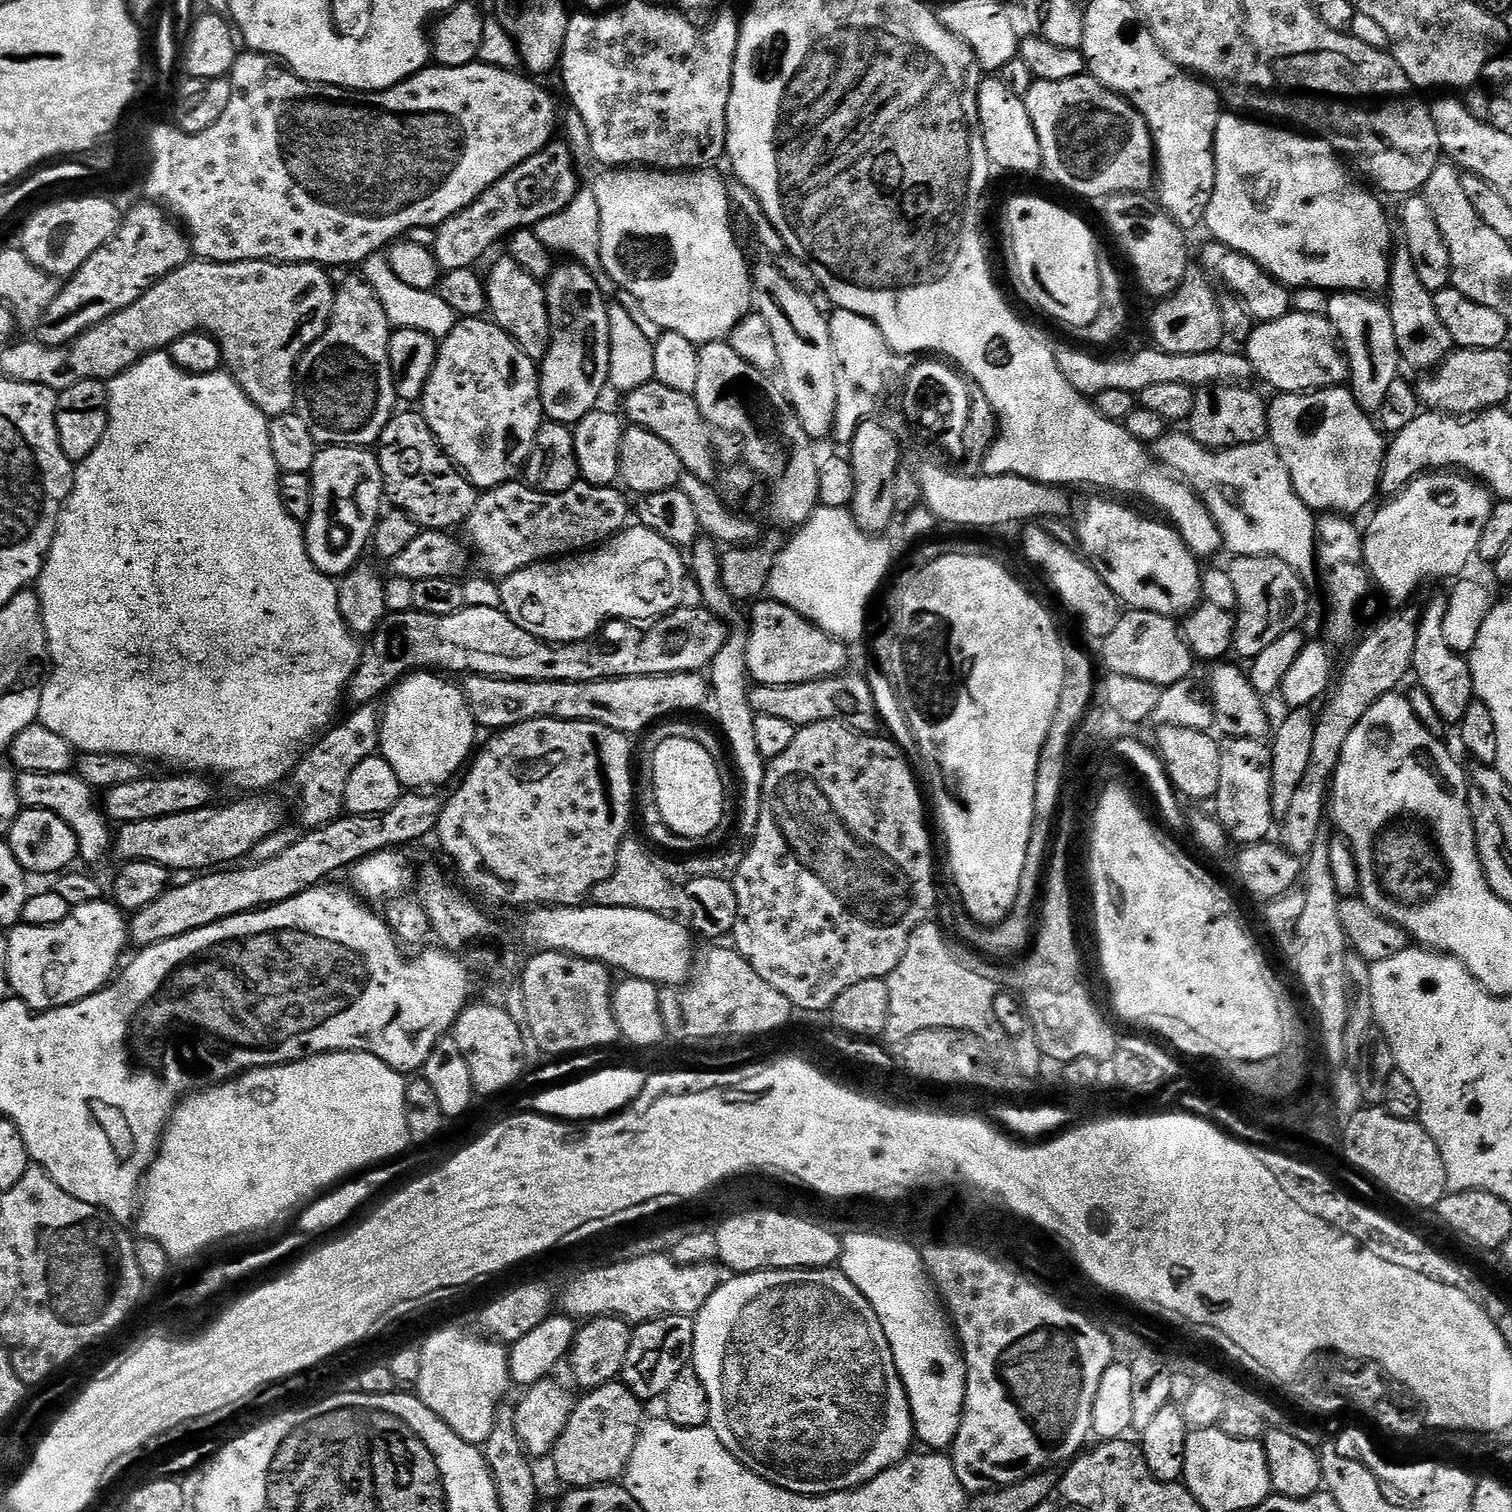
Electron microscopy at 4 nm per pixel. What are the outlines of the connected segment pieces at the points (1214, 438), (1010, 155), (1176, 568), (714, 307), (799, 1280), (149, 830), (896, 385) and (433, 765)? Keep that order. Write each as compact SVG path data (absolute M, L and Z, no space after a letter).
M1214 384L1199 389L1190 421L1190 434L1204 448L1219 450L1268 440L1268 404L1244 384Z
M984 78L981 79L980 89L978 90L978 110L980 111L980 128L984 131L988 158L993 165L997 169L1005 168L1008 172L1037 171L1039 173L1044 159L1042 158L1042 150L1038 142L1038 134L1034 130L1034 122L1030 122L1030 114L1026 110L1023 99L1010 94L1010 90L1006 90L1006 86L1002 86L1000 79Z
M1096 494L1093 500L1085 502L1084 509L1076 520L1076 536L1080 539L1079 551L1104 579L1106 586L1110 586L1117 598L1132 610L1146 610L1173 618L1180 618L1191 612L1202 600L1202 564L1188 549L1180 533L1171 523L1159 524L1156 520L1147 520L1146 517L1139 516L1134 509L1127 508L1124 504L1115 504L1112 500L1103 500L1100 496L1103 495Z
M612 166L601 171L604 173L590 184L594 198L598 198L598 210L602 210L602 266L606 274L614 278L617 289L624 291L625 288L636 299L637 306L644 311L643 319L649 325L657 324L657 329L682 334L697 346L709 344L715 340L727 340L734 326L738 326L741 318L748 315L754 308L750 263L748 264L735 234L732 233L734 212L728 199L728 186L725 177L722 178L712 171L716 170L657 170L647 166Z
M822 1268L819 1270L765 1270L763 1272L736 1274L731 1278L733 1280L725 1279L721 1283L720 1288L714 1290L714 1294L710 1294L710 1298L702 1306L702 1310L696 1313L694 1317L696 1333L694 1334L694 1342L692 1343L691 1358L691 1363L695 1367L702 1386L706 1386L708 1405L710 1406L708 1424L714 1430L714 1434L718 1434L722 1446L726 1446L726 1450L730 1450L730 1454L737 1456L751 1472L758 1473L759 1476L764 1480L770 1481L774 1486L785 1488L794 1494L802 1494L803 1496L826 1496L829 1492L847 1492L849 1488L858 1488L861 1484L870 1483L874 1477L880 1476L886 1469L897 1467L909 1455L910 1449L908 1447L914 1444L912 1411L908 1405L908 1395L904 1389L904 1383L894 1366L894 1354L890 1350L890 1342L886 1342L886 1334L882 1330L882 1322L878 1322L878 1314L874 1314L870 1302L866 1302L866 1298L857 1290L854 1282L850 1282L850 1278L846 1278L843 1272L833 1270L832 1268Z
M252 794L249 800L240 800L237 804L228 804L225 808L216 808L217 806L209 806L206 808L199 808L193 812L187 812L186 814L174 814L173 816L163 816L162 818L154 818L153 820L147 820L146 822L130 822L129 824L119 825L118 835L114 840L114 856L117 856L117 861L127 862L129 860L149 860L150 862L158 862L164 868L171 870L173 873L184 872L187 868L196 868L192 870L208 870L213 866L224 866L227 860L236 860L232 862L240 862L247 852L251 853L262 841L266 838L270 838L274 833L281 831L285 827L284 824L288 820L288 812L284 809L284 800L280 796L260 796L264 794Z
M835 309L834 339L838 365L838 406L836 421L832 423L832 436L838 443L848 446L854 438L854 430L858 430L861 422L883 417L888 403L903 393L906 377L914 364L907 355L895 352L890 347L882 330L878 330L874 322L850 310Z
M421 670L405 676L387 693L388 705L382 708L378 752L394 766L394 774L398 774L405 789L435 789L432 788L435 784L444 784L456 771L459 773L473 755L472 743L476 740L478 725L463 687L448 680L451 679L435 671Z

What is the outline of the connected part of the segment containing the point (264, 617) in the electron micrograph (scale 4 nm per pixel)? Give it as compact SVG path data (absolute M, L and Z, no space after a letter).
M164 350L143 356L137 364L130 366L122 374L118 374L112 380L107 381L107 386L108 429L106 434L102 434L102 442L98 442L96 449L86 459L79 461L78 467L75 469L72 493L69 494L68 501L66 501L60 513L60 523L56 526L52 545L47 558L44 559L44 568L40 571L38 595L40 612L44 615L44 625L48 635L48 654L51 668L48 682L42 690L39 723L44 724L46 730L54 730L54 734L66 738L66 742L70 742L73 749L79 750L81 753L105 752L106 754L141 756L143 760L149 762L161 760L164 764L173 764L176 767L173 769L176 770L201 774L217 772L220 776L237 776L240 780L252 780L253 786L256 787L253 789L256 790L263 789L260 788L263 784L276 784L284 775L285 779L295 769L298 763L298 756L295 756L295 752L298 751L297 753L299 753L313 737L323 733L333 723L332 715L335 714L340 699L342 701L345 699L348 684L352 680L353 674L358 670L362 644L357 637L352 635L352 631L348 629L342 614L338 610L337 581L314 566L314 562L308 553L308 543L304 540L304 528L301 521L290 518L290 514L286 512L286 506L283 505L282 494L280 493L282 473L278 462L274 460L274 450L270 448L270 418L262 410L256 408L254 402L250 402L250 398L242 390L242 386L227 371L221 370L219 372L207 372L206 374L183 372Z

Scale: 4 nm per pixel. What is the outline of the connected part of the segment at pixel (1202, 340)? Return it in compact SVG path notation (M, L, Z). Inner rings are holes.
M1190 270L1184 275L1184 281L1178 290L1171 296L1163 297L1160 304L1152 312L1152 336L1155 347L1170 354L1202 354L1215 352L1225 343L1224 327L1222 326L1222 310L1220 309L1220 296L1215 292L1213 281L1203 271Z

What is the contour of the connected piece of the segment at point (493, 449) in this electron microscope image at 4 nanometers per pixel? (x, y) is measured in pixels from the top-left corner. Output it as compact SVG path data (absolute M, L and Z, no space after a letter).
M464 318L450 330L450 334L439 341L434 370L426 382L426 390L422 397L422 415L430 426L430 430L435 434L436 441L440 447L452 459L453 464L467 476L468 481L478 490L497 488L499 484L510 484L521 475L522 469L527 465L530 454L534 450L534 442L538 438L538 430L541 424L545 423L544 404L540 400L540 373L537 361L526 355L516 344L516 339L510 334L506 334L498 325L488 318Z

